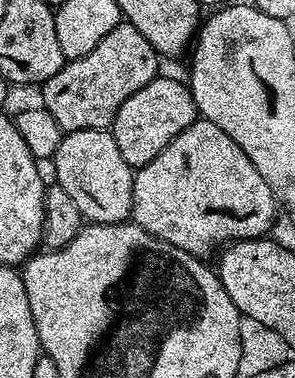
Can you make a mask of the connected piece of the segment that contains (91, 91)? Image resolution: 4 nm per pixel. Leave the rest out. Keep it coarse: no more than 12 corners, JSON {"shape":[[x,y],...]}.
{"shape":[[122,23],[42,81],[65,133],[109,129],[159,75],[158,53]]}

